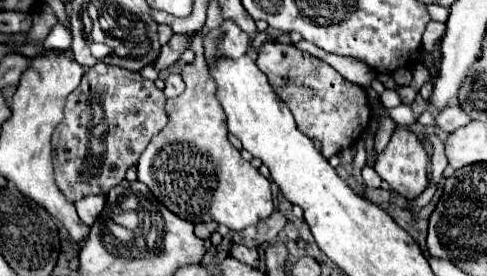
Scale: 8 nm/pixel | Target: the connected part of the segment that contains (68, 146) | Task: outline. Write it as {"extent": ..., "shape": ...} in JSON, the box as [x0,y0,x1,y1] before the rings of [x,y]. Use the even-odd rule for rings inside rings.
{"extent":[51,62,167,202],"shape":[[[97,62],[93,68],[87,68],[83,78],[81,78],[81,84],[69,94],[67,106],[65,106],[65,118],[55,128],[53,138],[51,138],[55,184],[63,192],[63,196],[69,202],[77,202],[77,200],[81,200],[83,196],[89,196],[89,194],[107,194],[113,186],[117,186],[125,178],[127,168],[137,164],[141,152],[147,148],[151,138],[165,128],[165,124],[167,124],[165,100],[167,98],[165,98],[163,90],[159,90],[151,80],[145,80],[139,72],[125,70],[125,68],[111,66],[111,64],[103,64],[103,62]],[[99,124],[103,124],[103,136],[95,138],[93,128],[99,126]],[[91,140],[97,142],[95,148],[101,150],[101,152],[97,152],[97,156],[93,154],[95,174],[87,176],[85,174],[85,162],[89,158]]]}

